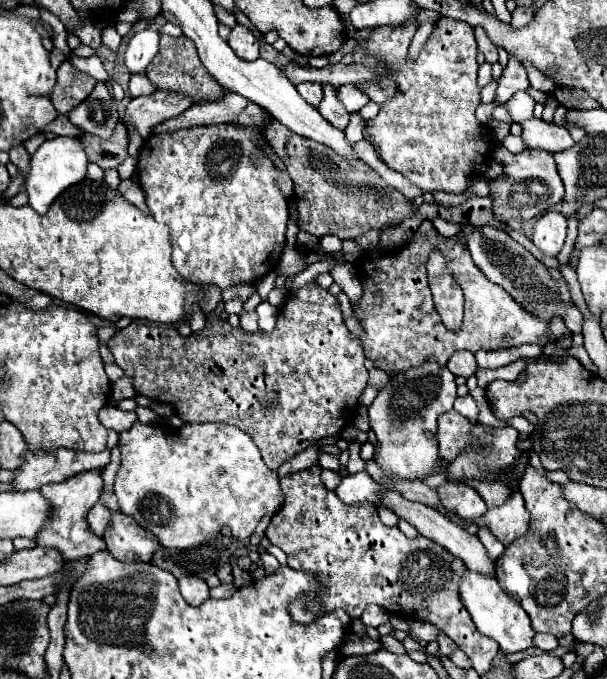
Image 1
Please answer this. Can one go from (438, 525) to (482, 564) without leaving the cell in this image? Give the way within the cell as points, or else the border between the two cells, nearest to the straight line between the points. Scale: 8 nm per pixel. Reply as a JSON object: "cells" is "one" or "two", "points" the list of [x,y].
{"cells":"one","points":[[462,541]]}

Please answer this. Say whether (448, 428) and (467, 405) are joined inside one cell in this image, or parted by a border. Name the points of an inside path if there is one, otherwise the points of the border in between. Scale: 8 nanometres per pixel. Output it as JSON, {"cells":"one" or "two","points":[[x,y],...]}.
{"cells":"two","points":[[454,409],[457,412],[460,412],[463,416],[465,416],[465,418],[468,418],[472,423],[474,423]]}

